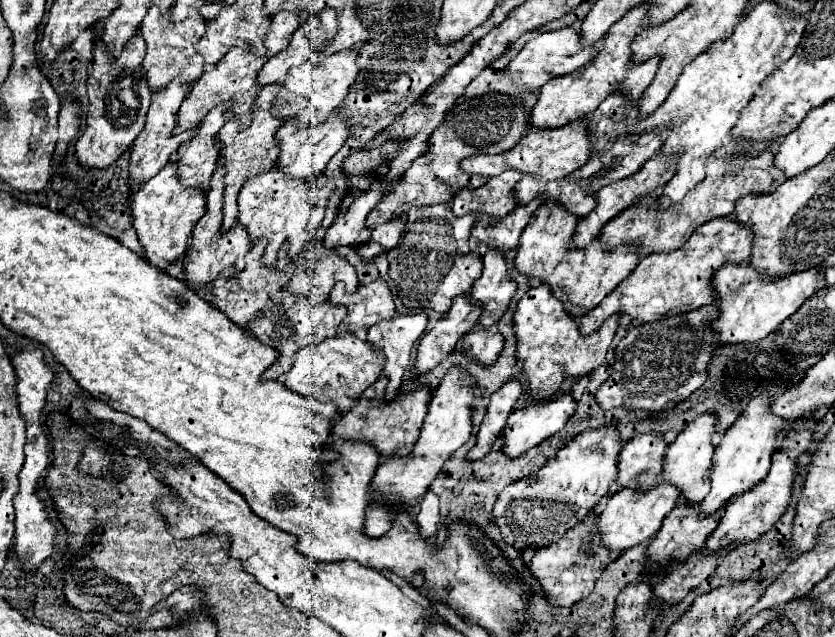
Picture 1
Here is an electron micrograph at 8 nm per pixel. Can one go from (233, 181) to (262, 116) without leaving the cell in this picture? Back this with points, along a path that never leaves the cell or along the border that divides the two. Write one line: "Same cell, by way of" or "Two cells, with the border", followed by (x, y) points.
Same cell, by way of (229, 164), (235, 157), (240, 149)

